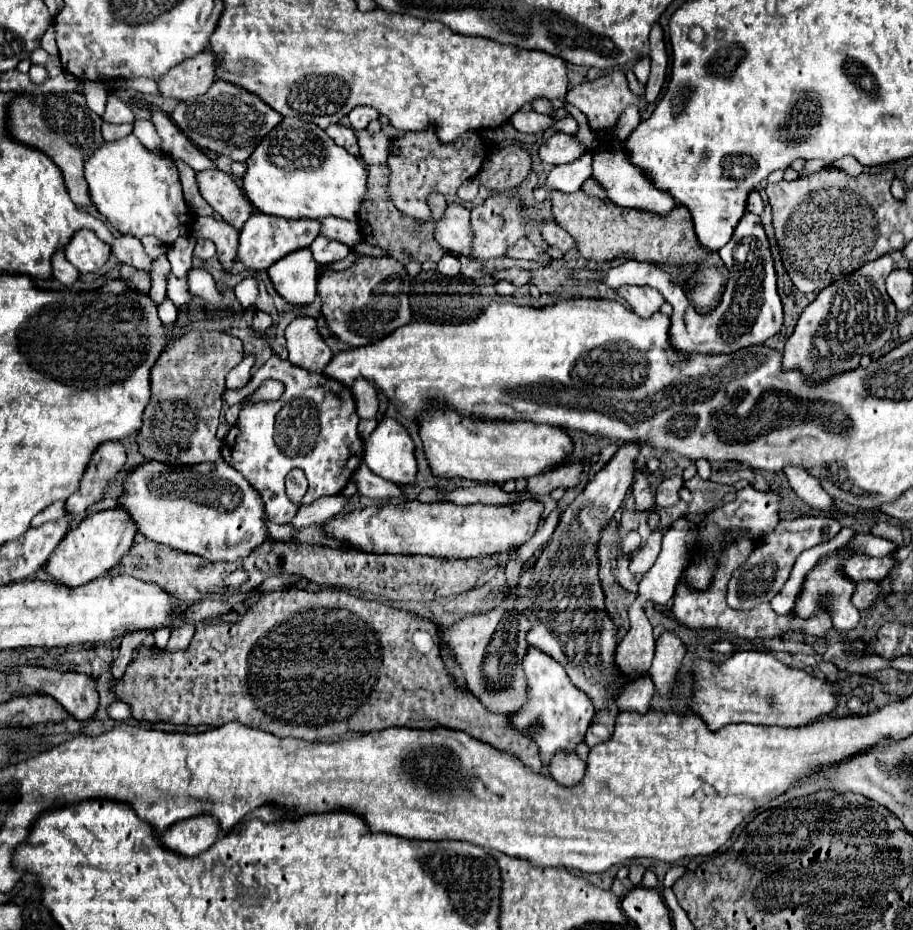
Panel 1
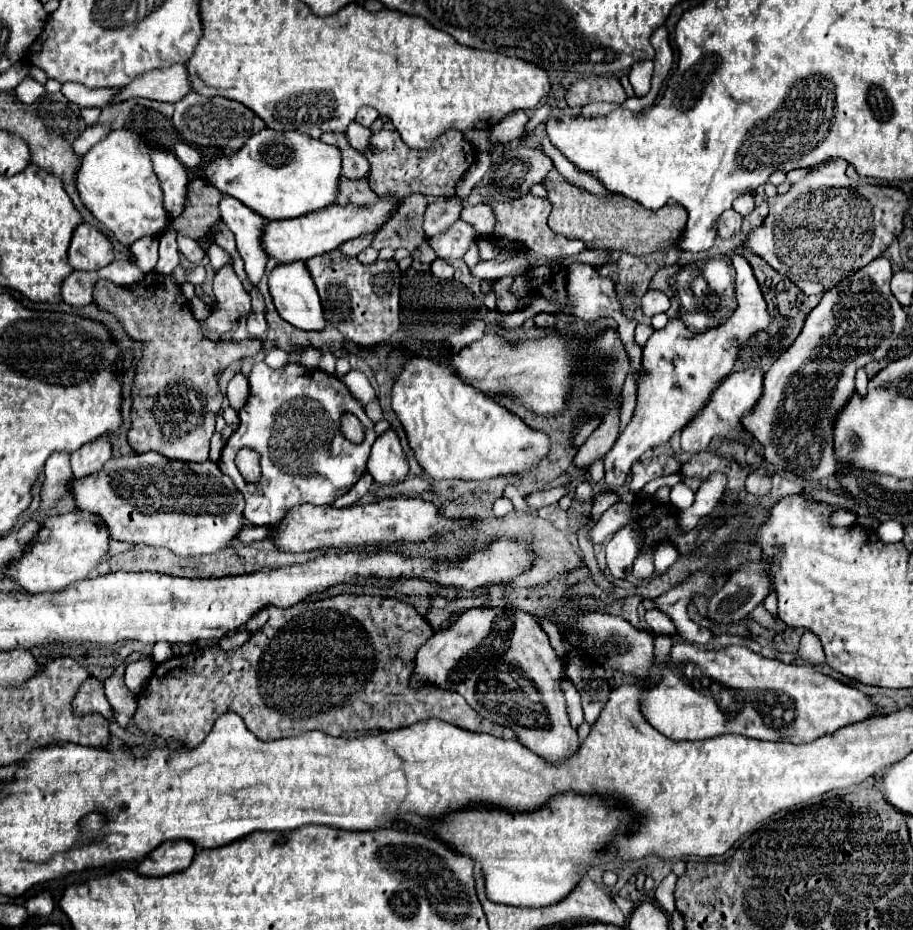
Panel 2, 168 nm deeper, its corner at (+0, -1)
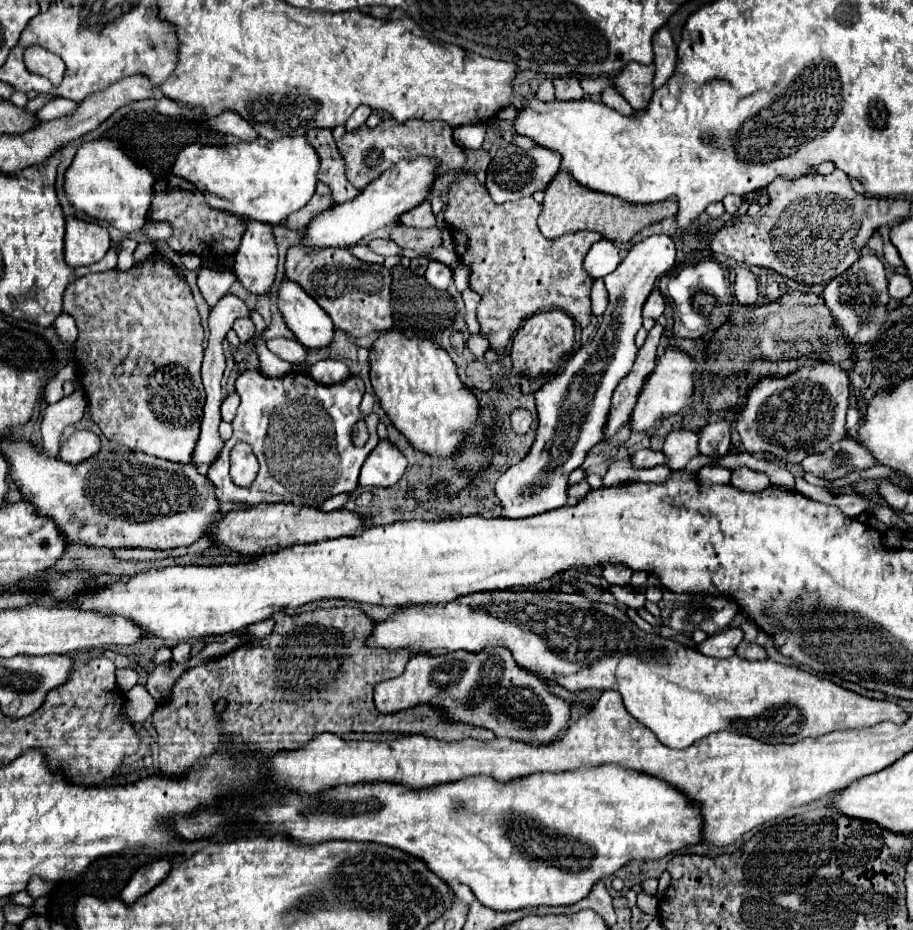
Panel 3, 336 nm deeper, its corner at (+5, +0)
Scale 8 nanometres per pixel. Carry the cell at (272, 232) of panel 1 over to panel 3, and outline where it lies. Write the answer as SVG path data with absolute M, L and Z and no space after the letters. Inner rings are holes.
M416 158L398 162L388 172L384 172L378 180L374 180L368 188L364 188L354 200L348 200L344 204L336 204L334 208L324 210L312 222L304 228L302 238L298 244L308 248L352 248L356 246L364 236L396 222L400 214L412 210L416 204L420 204L432 190L434 184L434 162L428 158Z

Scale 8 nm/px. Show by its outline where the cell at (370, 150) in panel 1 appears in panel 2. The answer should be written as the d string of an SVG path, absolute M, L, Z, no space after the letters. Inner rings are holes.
M351 123L351 125L347 127L345 135L347 135L347 141L349 141L349 145L351 145L353 149L365 151L367 145L369 145L369 135L371 135L371 131L365 129L365 127L359 125L359 123Z

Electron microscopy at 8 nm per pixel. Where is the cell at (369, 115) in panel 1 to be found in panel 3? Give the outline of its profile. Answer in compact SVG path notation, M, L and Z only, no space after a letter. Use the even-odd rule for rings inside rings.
M360 106L360 108L356 108L354 114L352 114L352 116L348 118L348 122L346 122L346 130L354 130L354 128L366 124L366 120L368 120L370 114L372 114L372 110L370 110L368 106Z

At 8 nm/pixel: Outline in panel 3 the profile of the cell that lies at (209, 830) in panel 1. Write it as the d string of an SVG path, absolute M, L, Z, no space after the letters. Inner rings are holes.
M158 858L158 860L150 862L150 864L138 868L138 870L132 874L132 878L130 878L130 882L126 884L126 888L122 890L122 900L130 904L130 902L134 902L136 898L144 896L148 890L152 890L152 886L160 884L170 870L172 870L172 864L170 864L166 858Z

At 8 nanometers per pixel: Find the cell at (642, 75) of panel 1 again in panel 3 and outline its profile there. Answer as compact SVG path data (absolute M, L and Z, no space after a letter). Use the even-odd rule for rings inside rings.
M630 62L624 66L624 70L616 76L616 86L620 94L630 102L634 110L646 108L654 88L652 88L652 78L654 78L654 66L644 66L638 62Z

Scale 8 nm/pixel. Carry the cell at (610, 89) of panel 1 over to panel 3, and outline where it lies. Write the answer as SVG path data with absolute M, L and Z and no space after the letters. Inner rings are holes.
M556 78L554 88L556 88L556 100L580 100L582 98L582 88L580 88L578 78Z

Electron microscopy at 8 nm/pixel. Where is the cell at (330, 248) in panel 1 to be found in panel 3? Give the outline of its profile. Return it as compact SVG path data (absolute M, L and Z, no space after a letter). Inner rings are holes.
M374 238L368 242L368 248L380 256L398 256L400 248L396 246L396 242L386 240L386 238Z

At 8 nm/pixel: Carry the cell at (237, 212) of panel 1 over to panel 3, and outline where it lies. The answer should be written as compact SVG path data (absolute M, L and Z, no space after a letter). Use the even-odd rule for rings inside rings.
M246 218L244 236L234 258L234 272L240 284L252 294L268 294L274 284L278 264L272 226Z

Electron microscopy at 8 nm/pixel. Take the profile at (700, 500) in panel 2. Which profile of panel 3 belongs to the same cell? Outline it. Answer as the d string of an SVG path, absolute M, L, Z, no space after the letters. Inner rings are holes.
M704 466L696 474L696 478L700 478L700 482L704 482L706 486L714 486L714 484L728 484L730 474L732 474L732 470L722 468L722 466Z

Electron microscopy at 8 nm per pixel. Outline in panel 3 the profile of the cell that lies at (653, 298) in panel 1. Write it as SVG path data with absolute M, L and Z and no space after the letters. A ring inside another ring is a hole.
M654 288L644 302L642 314L644 314L644 318L658 318L658 316L662 316L662 312L664 312L664 298L662 298L660 290Z

